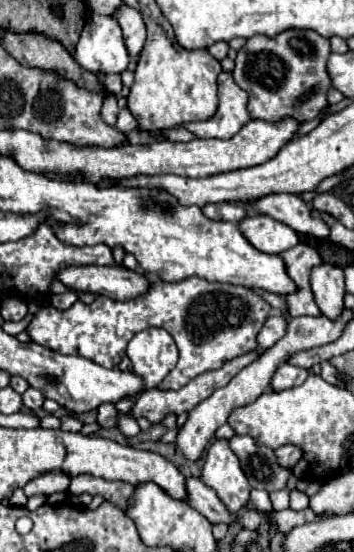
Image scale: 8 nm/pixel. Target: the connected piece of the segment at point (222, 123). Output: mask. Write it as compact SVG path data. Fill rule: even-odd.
M223 71L219 75L219 107L215 115L207 121L185 123L185 129L201 139L229 139L249 121L247 93L233 81L231 73Z

